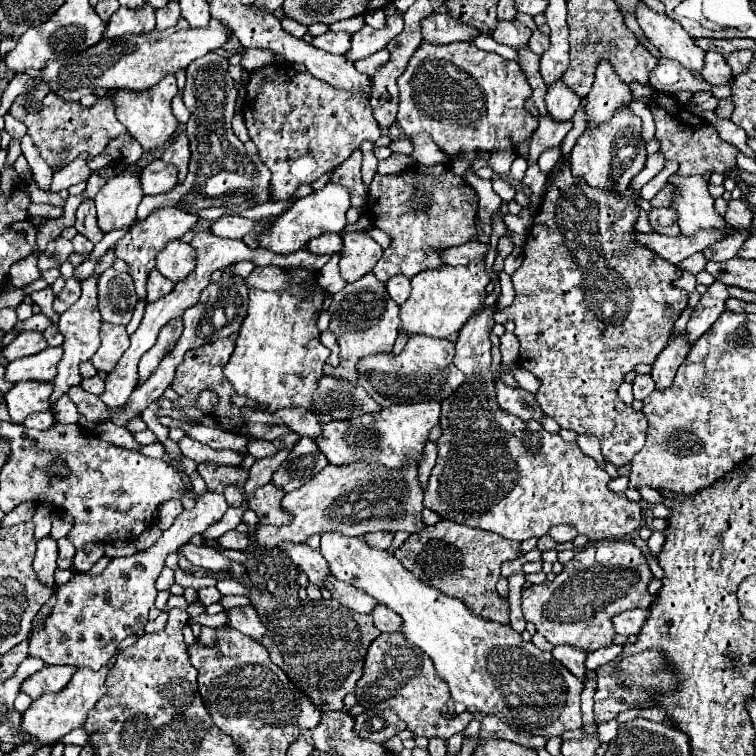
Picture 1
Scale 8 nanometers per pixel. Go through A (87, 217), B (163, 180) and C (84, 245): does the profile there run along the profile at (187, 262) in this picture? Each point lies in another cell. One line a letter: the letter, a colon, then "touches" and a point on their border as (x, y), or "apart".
A: apart
B: apart
C: apart

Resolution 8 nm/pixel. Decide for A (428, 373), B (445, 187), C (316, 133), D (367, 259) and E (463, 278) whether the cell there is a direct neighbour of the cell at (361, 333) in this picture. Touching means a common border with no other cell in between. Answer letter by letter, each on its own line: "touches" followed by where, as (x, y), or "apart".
A: touches (365, 356)
B: touches (378, 278)
C: apart
D: touches (360, 277)
E: touches (398, 328)

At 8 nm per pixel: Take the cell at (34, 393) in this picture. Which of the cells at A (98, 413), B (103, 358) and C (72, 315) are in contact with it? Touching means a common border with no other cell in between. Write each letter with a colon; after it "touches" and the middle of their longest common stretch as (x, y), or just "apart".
A: apart
B: apart
C: touches (51, 394)

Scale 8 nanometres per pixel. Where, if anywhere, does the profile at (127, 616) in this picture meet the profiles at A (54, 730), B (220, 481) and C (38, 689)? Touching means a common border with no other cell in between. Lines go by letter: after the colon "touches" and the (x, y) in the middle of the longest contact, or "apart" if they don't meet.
A: touches (91, 668)
B: touches (215, 492)
C: touches (60, 665)

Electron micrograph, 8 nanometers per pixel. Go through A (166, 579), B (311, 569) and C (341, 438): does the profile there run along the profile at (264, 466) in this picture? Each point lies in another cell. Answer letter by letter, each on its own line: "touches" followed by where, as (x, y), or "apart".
A: apart
B: apart
C: apart

